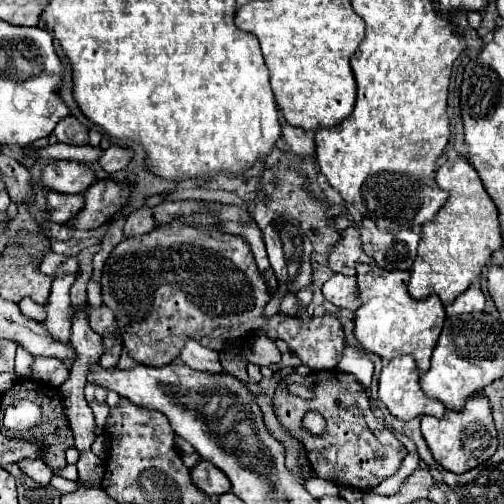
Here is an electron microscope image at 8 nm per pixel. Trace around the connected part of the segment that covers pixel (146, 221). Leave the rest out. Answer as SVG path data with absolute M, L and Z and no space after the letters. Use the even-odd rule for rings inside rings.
M140 208L134 210L124 224L124 236L126 238L136 238L136 236L144 236L148 232L154 230L154 218L152 218L152 210L150 208Z

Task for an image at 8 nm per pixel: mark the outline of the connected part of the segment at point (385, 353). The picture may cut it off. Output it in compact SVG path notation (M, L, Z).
M360 264L356 278L358 278L358 290L360 290L362 306L356 310L356 316L354 316L354 336L360 342L360 348L366 354L378 354L384 360L392 360L396 356L410 354L410 356L414 356L418 370L420 372L428 372L432 350L438 344L444 320L446 320L444 304L440 302L440 298L438 296L430 296L426 300L410 298L408 290L406 290L406 286L408 286L408 272L400 272L400 270L386 272L386 270L380 270L378 266Z

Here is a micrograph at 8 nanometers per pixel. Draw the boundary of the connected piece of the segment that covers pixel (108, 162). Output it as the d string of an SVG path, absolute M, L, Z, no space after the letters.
M110 146L108 150L104 150L104 154L100 156L100 168L108 174L114 174L118 170L124 170L128 160L130 160L130 152L120 148L120 146Z

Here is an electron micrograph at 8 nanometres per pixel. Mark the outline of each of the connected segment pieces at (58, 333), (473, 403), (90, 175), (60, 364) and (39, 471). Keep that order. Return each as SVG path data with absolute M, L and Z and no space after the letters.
M64 276L64 278L56 278L52 282L52 292L48 298L50 310L46 312L46 320L42 322L44 328L48 330L48 334L62 342L62 344L70 344L70 326L72 326L72 316L74 316L74 308L70 306L70 286L76 280L76 276Z
M478 392L472 394L466 402L466 408L460 412L446 410L442 420L436 420L432 416L422 416L422 436L434 456L434 460L448 472L464 474L472 470L474 466L486 462L498 448L498 434L492 420L492 410L488 398Z
M58 160L42 170L42 184L60 194L80 194L94 182L94 170L80 162Z
M34 356L31 378L60 387L68 378L69 370L62 358Z
M24 458L24 460L20 460L18 462L18 466L20 466L20 470L26 474L26 476L30 476L34 482L38 482L38 484L42 484L42 486L48 486L50 484L50 480L52 480L52 470L42 462L42 460L30 460L30 458Z

